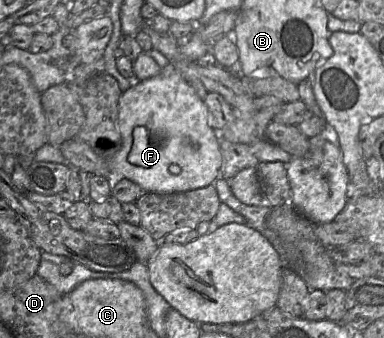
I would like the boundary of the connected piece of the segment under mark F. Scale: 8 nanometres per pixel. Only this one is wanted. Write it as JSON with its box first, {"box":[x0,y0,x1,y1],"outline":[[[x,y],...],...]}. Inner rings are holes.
{"box":[59,63,220,193],"outline":[[[170,63],[158,75],[140,80],[122,92],[118,126],[122,147],[110,159],[100,157],[74,137],[59,148],[69,166],[112,179],[127,178],[147,192],[175,193],[214,184],[220,175],[220,136],[210,123],[209,111],[194,88]]]}

